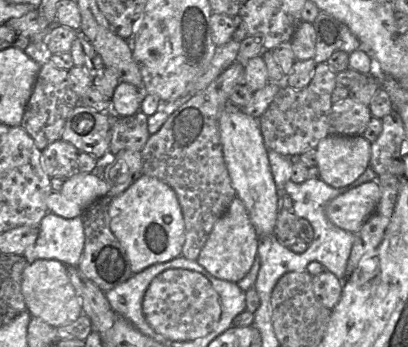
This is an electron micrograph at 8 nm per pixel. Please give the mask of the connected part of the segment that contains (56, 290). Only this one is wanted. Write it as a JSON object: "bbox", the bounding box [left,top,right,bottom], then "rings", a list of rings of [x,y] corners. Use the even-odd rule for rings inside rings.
{"bbox":[22,259,83,328],"rings":[[[38,259],[29,263],[22,274],[22,294],[27,311],[58,328],[74,322],[83,314],[82,303],[67,274],[67,266],[56,259]]]}

